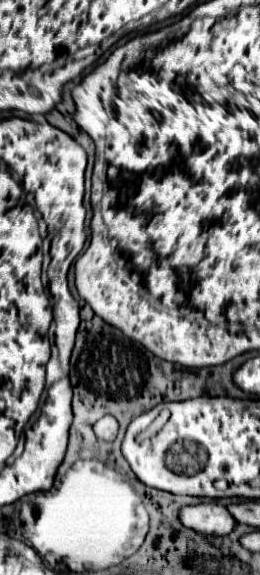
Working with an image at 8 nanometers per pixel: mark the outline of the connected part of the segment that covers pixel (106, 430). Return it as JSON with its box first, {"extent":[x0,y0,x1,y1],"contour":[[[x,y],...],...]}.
{"extent":[95,415,119,441],"contour":[[[107,415],[107,417],[101,417],[97,423],[95,423],[95,435],[103,441],[115,441],[117,437],[117,431],[119,431],[119,423],[115,421],[115,417]]]}

